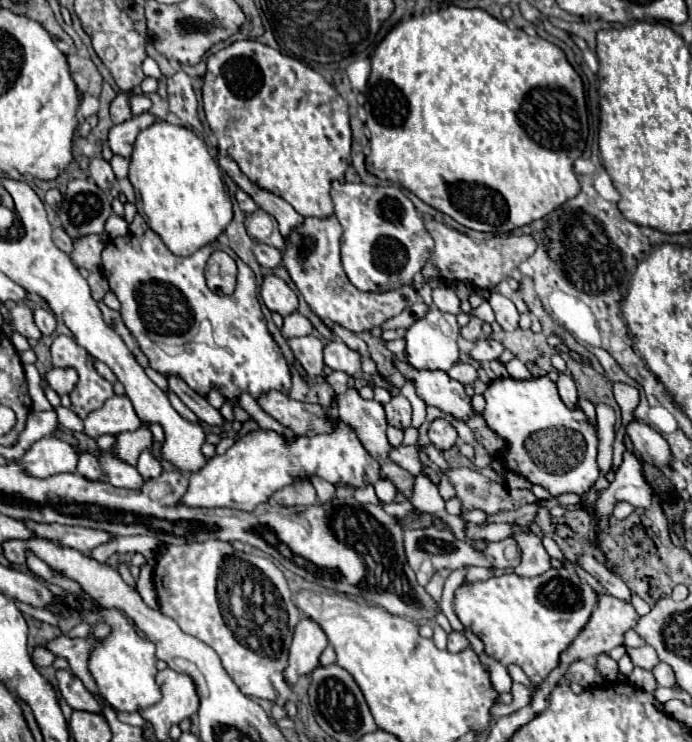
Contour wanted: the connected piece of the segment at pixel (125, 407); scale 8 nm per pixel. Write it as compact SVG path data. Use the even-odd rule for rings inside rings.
M113 396L109 400L105 400L101 410L91 412L91 416L87 416L85 420L85 428L83 434L97 440L103 434L121 434L127 430L137 430L141 426L139 416L133 410L133 404L127 396Z

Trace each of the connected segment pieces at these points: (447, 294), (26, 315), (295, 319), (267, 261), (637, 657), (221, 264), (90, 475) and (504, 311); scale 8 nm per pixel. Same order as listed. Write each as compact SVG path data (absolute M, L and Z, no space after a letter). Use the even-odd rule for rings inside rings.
M448 286L433 289L432 299L434 305L441 311L454 315L460 313L460 300L456 293Z
M17 304L13 310L11 310L11 318L13 318L13 324L15 324L15 330L19 334L23 334L25 338L35 338L39 340L39 330L35 328L35 320L33 320L33 312L29 306L25 304Z
M293 312L291 316L287 316L283 320L281 334L287 340L289 338L297 338L297 336L309 336L309 334L313 334L313 326L311 326L311 322L305 316L301 316L299 312Z
M255 244L253 254L263 268L277 268L281 264L281 252L267 244Z
M625 646L625 654L631 658L635 666L641 666L645 670L653 670L659 664L657 652L651 646L641 646L641 648L629 648Z
M215 250L205 266L207 286L215 294L231 294L235 290L235 276L237 276L235 260L227 252Z
M85 452L83 456L79 456L77 474L81 474L87 480L93 480L93 482L105 482L107 480L107 476L99 468L99 464L95 464L95 456L91 456L89 452Z
M491 292L487 302L491 304L491 308L495 312L495 320L501 324L503 330L511 332L511 330L519 328L519 312L517 312L515 304L509 298L505 298L505 296L497 294L497 292Z

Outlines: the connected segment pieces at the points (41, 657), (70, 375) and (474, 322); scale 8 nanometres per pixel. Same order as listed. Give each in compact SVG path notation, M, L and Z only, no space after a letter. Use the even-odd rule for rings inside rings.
M35 648L33 654L31 654L31 660L37 668L43 668L43 666L51 666L55 656L51 656L51 652L47 652L45 648Z
M51 368L45 374L47 384L61 396L61 394L69 394L71 388L75 386L75 370L73 368Z
M471 318L469 324L461 328L461 336L463 336L465 340L475 342L475 340L481 336L481 322L483 322L483 320L479 320L479 318Z

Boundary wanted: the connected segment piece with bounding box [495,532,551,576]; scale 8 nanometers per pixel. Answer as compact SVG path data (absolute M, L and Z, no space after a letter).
M523 534L523 536L515 536L519 548L521 548L521 564L517 568L507 568L505 570L497 570L496 576L501 574L515 572L519 576L541 576L551 568L551 558L545 552L541 538L535 534Z

